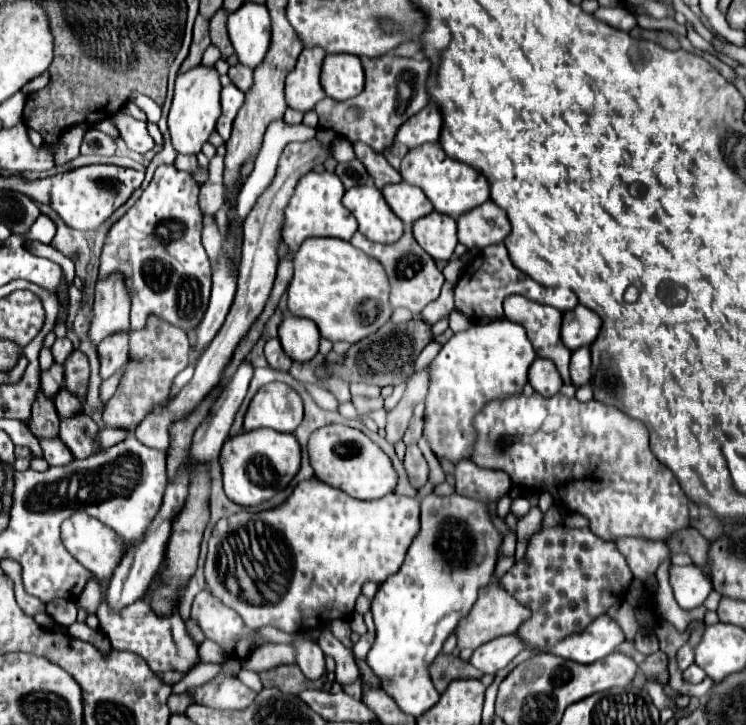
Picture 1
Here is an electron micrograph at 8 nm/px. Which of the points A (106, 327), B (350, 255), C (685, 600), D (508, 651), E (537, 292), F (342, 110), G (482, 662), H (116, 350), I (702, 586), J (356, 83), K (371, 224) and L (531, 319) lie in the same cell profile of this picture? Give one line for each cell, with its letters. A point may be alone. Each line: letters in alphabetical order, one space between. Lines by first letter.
A
B
C I
D G
E
F
H
J
K
L

